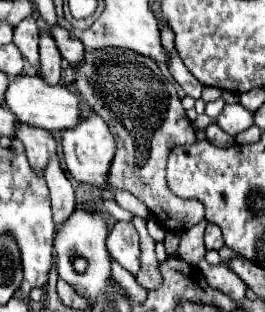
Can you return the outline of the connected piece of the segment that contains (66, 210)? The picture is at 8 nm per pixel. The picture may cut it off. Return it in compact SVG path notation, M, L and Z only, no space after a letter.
M57 156L49 158L49 164L45 168L45 180L47 180L47 186L51 190L53 220L59 226L73 212L75 194L73 194L73 186L67 180L67 176L65 176L65 172L63 172Z

